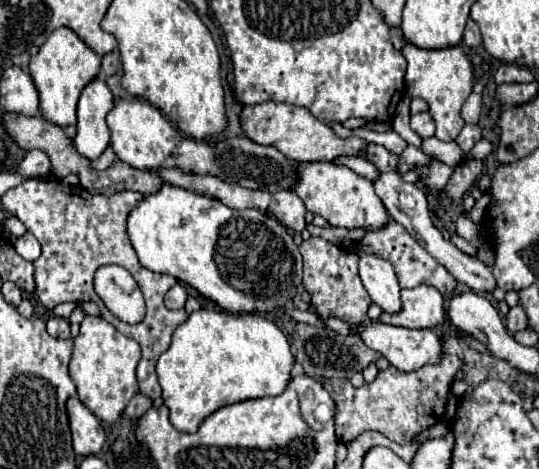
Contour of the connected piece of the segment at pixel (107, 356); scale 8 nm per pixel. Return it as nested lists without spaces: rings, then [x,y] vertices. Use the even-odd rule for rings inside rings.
[[[86,315],[80,323],[80,333],[74,339],[74,353],[70,361],[70,377],[76,383],[80,401],[106,423],[114,423],[126,409],[128,401],[140,391],[136,381],[136,365],[140,361],[140,345],[124,337],[102,317]]]

